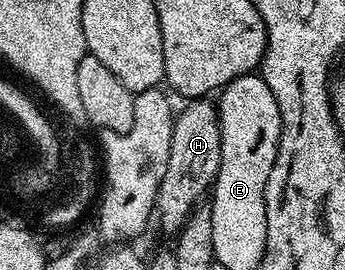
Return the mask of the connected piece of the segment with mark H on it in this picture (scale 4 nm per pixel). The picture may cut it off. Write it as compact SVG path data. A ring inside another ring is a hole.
M200 97L190 100L183 112L174 116L171 125L171 148L169 149L169 165L165 169L165 177L159 186L155 198L157 223L163 226L168 237L174 237L185 225L188 215L200 206L199 199L212 190L218 169L221 165L221 145L223 131L219 123L218 106L210 98Z

